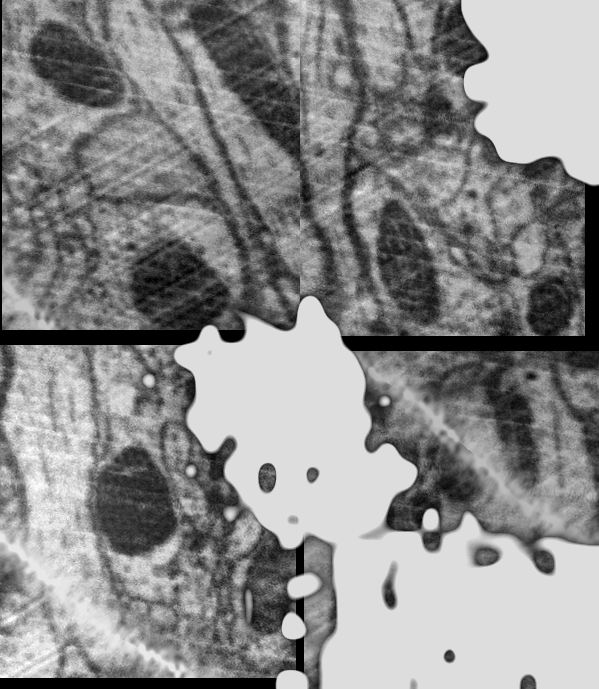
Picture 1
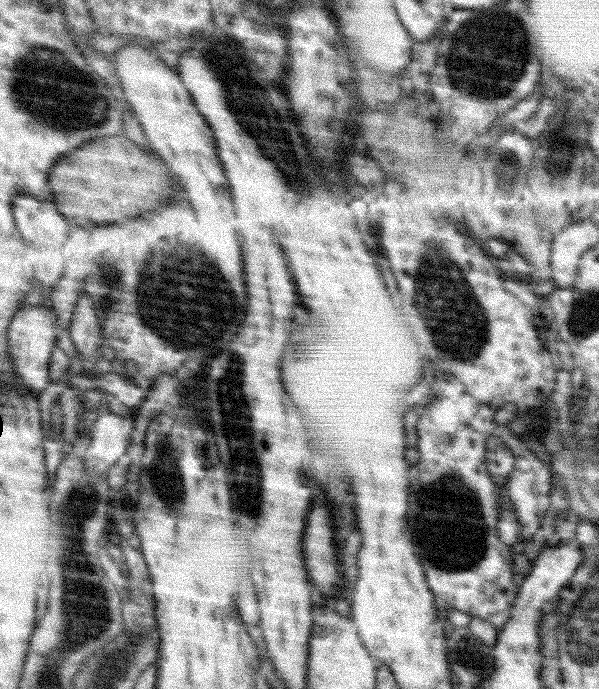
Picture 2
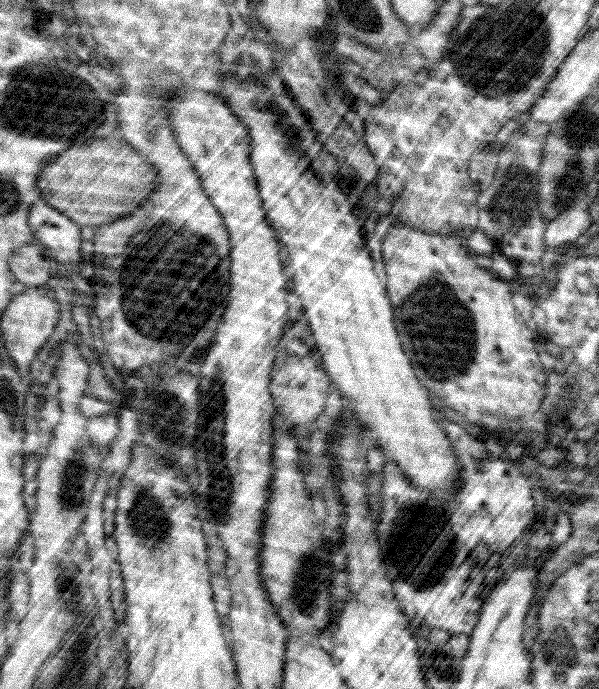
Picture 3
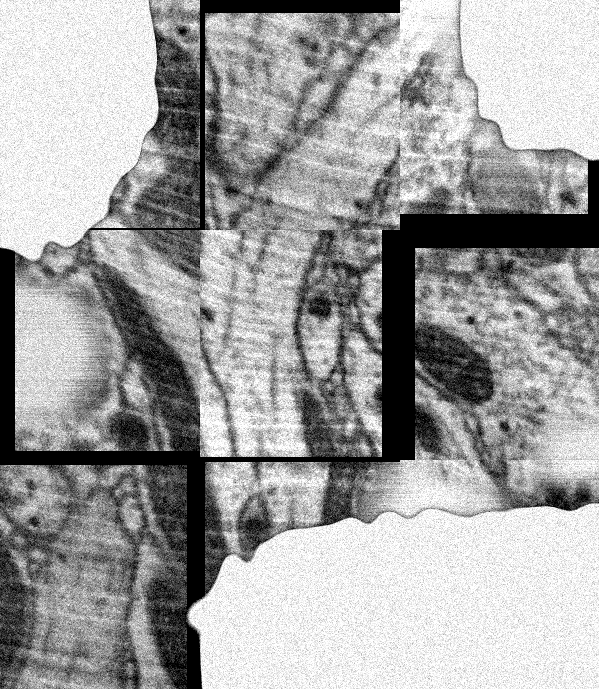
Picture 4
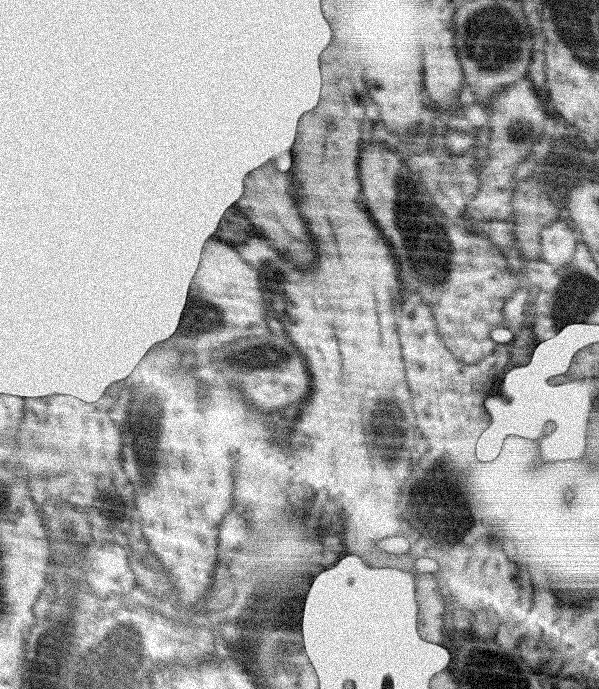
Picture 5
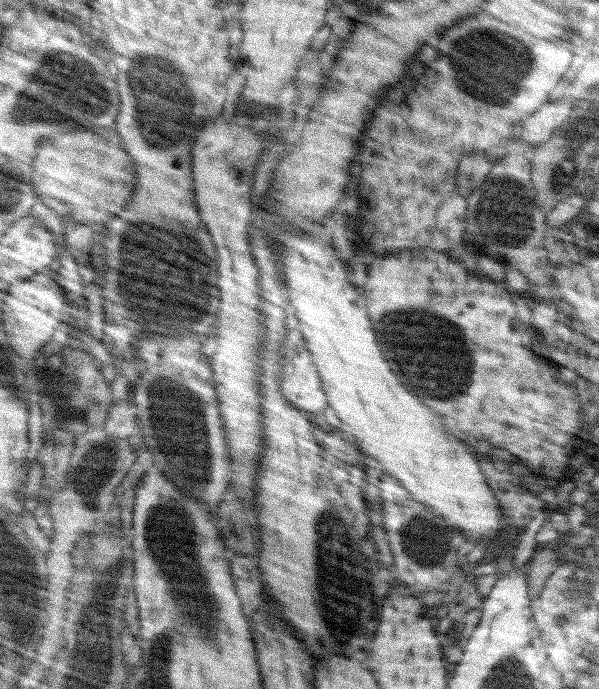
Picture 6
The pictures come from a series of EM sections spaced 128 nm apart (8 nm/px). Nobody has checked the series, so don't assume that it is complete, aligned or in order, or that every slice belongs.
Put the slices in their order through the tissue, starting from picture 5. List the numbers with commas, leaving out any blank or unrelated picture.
5, 1, 2, 3, 6, 4

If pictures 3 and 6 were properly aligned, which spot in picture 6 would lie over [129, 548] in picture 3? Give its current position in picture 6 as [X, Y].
[145, 543]

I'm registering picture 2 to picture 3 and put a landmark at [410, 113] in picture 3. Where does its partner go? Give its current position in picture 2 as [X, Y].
[399, 114]

